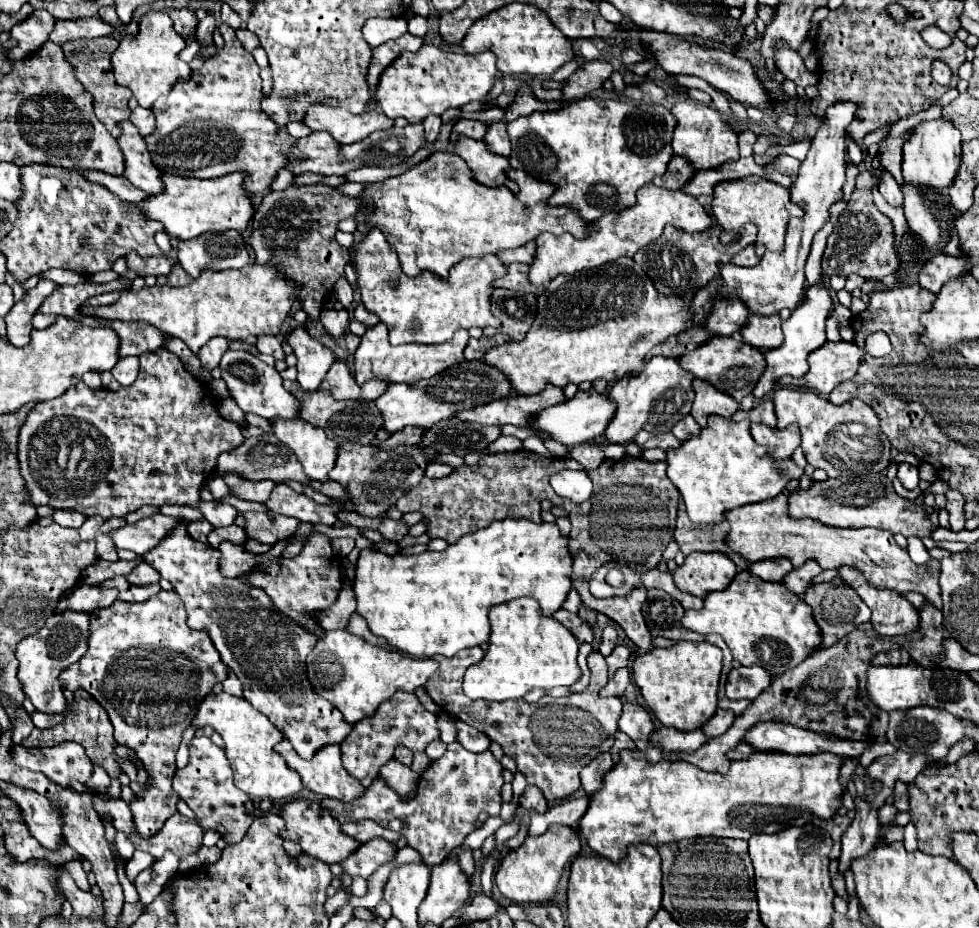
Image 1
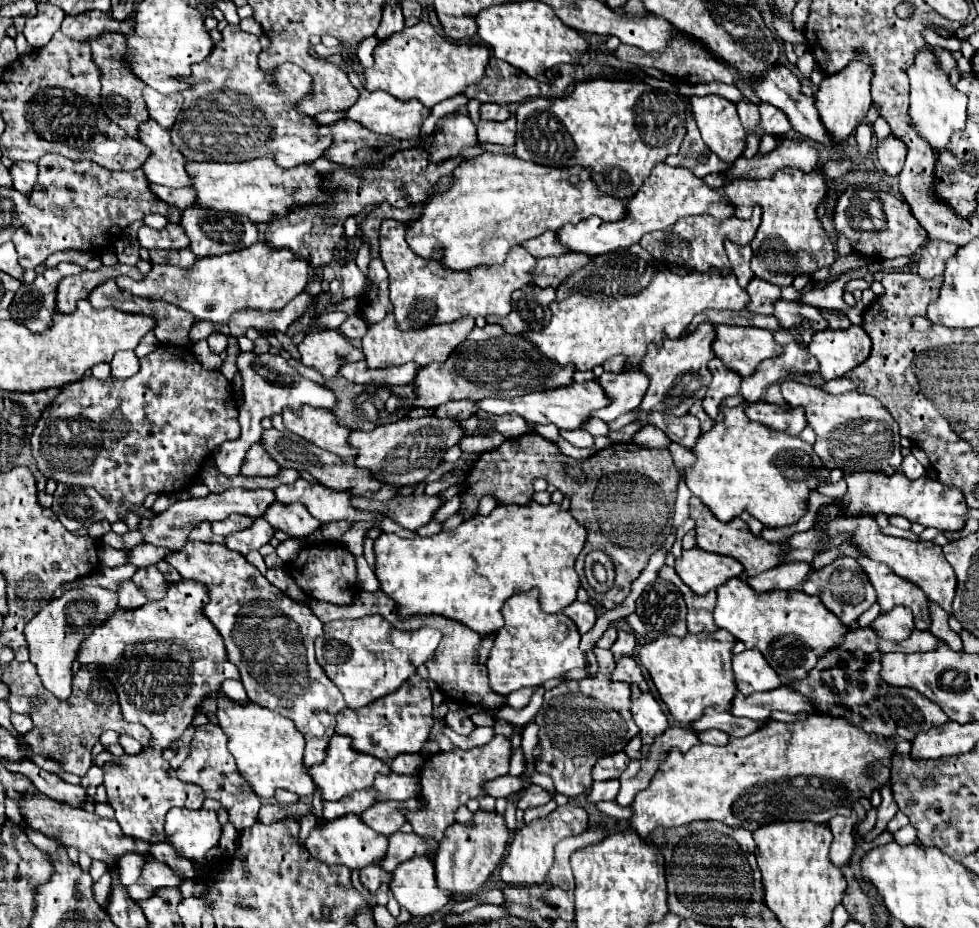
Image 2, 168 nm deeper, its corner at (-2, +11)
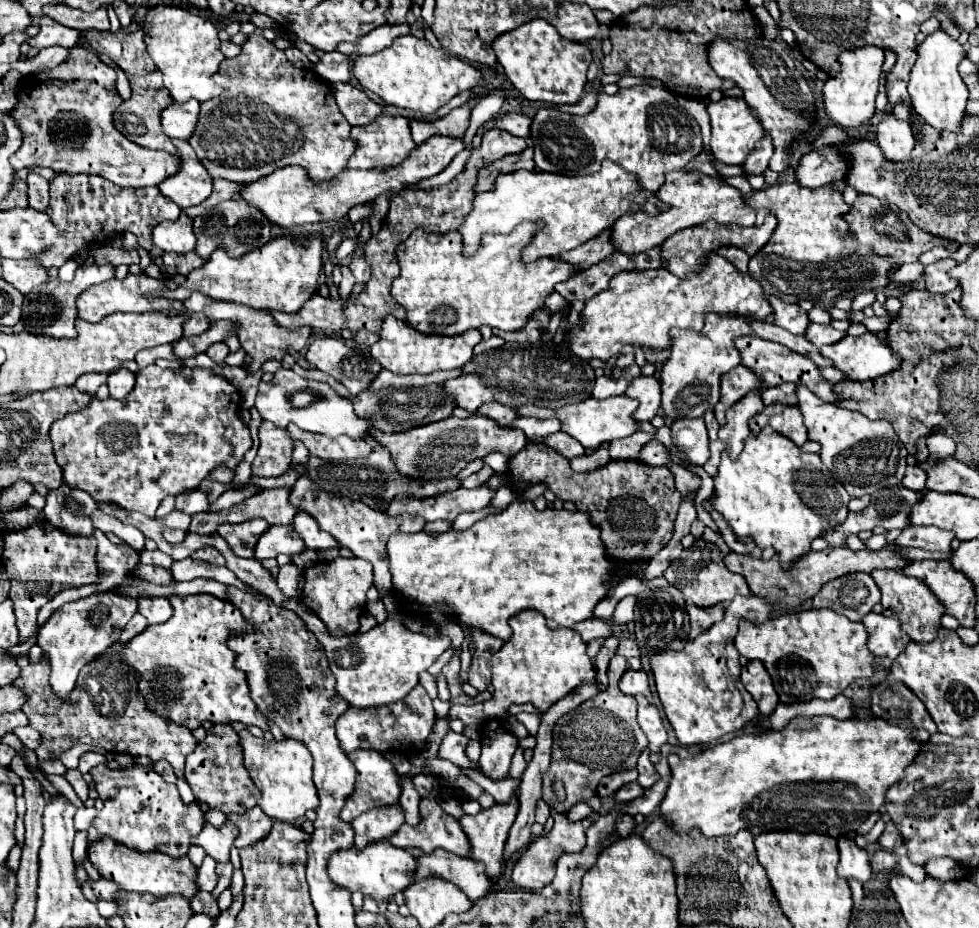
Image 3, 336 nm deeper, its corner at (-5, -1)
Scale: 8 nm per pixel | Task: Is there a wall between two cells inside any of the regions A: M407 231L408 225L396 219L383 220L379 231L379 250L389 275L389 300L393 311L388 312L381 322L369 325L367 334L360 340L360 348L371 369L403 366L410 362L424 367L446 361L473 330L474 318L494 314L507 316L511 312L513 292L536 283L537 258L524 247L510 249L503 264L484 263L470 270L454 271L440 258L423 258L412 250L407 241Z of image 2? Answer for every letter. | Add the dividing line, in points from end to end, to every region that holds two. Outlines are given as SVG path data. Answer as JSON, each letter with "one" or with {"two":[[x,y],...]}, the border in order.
{"A":{"two":[[393,311],[395,323],[403,330],[435,323],[451,322],[466,315],[473,318]]}}

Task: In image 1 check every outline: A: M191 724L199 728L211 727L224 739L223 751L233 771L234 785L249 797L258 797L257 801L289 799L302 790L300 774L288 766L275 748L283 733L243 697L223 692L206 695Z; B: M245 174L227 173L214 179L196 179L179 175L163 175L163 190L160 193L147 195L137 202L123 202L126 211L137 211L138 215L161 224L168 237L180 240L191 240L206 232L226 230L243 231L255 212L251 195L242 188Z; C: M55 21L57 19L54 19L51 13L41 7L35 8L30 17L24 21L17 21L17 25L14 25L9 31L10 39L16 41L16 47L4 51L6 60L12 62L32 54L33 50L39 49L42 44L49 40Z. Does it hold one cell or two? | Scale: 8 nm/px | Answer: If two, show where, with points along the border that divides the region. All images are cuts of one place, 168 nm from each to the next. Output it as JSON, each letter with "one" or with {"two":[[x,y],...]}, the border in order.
{"A":"one","B":"one","C":"one"}

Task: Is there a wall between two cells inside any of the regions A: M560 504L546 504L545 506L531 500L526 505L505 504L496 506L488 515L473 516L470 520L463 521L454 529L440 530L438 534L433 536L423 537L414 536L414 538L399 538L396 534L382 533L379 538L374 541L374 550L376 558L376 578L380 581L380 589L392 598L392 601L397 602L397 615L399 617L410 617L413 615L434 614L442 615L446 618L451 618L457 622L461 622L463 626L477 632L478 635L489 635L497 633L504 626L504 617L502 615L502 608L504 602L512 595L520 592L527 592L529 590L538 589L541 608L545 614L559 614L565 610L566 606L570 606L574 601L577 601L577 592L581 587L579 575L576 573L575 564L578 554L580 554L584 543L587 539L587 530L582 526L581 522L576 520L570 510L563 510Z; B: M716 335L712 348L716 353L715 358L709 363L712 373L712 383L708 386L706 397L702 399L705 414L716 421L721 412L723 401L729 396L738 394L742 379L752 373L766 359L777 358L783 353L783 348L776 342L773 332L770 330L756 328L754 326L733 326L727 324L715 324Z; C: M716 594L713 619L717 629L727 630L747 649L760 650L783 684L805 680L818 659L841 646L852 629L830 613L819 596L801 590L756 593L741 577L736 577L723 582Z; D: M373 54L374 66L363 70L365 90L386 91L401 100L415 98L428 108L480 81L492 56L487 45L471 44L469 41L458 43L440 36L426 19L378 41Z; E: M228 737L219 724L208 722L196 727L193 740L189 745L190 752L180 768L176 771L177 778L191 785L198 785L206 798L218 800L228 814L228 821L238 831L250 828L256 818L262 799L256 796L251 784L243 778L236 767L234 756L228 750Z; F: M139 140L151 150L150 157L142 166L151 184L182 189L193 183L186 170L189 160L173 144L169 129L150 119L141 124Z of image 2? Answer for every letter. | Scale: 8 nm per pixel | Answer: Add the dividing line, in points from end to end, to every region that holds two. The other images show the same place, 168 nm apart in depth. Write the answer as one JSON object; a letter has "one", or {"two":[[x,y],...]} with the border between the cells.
{"A":"one","B":{"two":[[715,357],[733,369],[742,378]]},"C":"one","D":"one","E":"one","F":"one"}

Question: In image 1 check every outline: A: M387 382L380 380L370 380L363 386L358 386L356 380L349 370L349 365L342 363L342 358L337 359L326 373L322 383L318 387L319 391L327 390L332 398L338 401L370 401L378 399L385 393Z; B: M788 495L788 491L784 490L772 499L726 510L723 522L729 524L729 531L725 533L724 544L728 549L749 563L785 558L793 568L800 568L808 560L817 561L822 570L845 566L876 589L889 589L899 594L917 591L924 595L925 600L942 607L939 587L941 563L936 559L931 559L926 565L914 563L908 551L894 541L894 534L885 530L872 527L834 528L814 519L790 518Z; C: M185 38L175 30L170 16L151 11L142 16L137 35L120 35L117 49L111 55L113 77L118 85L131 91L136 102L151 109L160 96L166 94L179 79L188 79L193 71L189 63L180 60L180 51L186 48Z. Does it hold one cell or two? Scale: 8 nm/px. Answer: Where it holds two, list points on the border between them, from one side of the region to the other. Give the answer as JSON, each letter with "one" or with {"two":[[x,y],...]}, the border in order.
{"A":"one","B":"one","C":"one"}

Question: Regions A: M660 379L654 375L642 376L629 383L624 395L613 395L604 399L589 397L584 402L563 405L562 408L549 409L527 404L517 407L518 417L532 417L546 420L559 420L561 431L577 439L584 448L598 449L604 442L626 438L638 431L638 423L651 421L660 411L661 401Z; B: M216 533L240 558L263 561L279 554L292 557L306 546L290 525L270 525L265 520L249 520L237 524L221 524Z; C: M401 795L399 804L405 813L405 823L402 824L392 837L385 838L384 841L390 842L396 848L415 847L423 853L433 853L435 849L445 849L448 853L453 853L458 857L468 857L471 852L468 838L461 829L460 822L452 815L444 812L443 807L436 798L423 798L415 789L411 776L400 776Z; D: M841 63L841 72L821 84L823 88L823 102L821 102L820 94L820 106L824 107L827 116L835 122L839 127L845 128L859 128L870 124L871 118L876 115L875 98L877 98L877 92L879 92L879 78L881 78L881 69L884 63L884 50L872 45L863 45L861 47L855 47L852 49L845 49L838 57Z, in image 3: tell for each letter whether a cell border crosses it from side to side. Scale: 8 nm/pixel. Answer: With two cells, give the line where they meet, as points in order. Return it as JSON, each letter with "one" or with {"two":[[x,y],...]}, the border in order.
{"A":{"two":[[623,395],[637,402],[637,406],[631,415],[638,422]]},"B":{"two":[[270,525],[258,537],[252,557]]},"C":{"two":[[421,797],[417,806],[419,820],[416,824],[405,822]]},"D":"one"}

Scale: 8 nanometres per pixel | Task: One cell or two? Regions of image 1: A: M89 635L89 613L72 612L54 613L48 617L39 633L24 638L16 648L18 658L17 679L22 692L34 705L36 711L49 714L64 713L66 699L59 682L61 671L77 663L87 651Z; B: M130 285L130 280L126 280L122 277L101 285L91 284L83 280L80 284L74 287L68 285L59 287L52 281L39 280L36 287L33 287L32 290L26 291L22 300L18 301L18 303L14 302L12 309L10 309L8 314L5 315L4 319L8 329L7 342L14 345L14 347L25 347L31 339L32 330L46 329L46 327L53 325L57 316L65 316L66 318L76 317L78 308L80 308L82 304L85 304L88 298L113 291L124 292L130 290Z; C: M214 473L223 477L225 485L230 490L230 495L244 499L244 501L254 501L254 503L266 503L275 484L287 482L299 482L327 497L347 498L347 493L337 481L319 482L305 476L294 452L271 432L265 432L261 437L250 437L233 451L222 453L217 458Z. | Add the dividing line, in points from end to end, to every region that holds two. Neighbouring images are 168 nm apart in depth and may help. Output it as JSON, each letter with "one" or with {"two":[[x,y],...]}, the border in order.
{"A":"one","B":{"two":[[57,286],[32,315],[31,325],[33,329]]},"C":{"two":[[222,476],[226,472],[235,471],[244,479],[252,481],[268,479],[275,483]]}}

